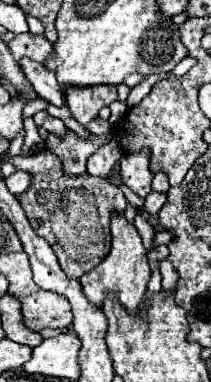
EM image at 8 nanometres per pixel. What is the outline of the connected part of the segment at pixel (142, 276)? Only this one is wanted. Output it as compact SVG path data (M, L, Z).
M116 216L116 220L112 220L110 224L112 230L112 250L110 254L90 272L86 272L80 278L84 296L98 308L102 308L104 300L108 298L108 294L112 294L126 310L128 314L136 314L140 308L140 302L144 298L146 292L146 284L150 280L150 266L148 266L148 258L146 258L146 248L142 246L140 234L136 232L134 224L128 224L124 220L124 216Z

